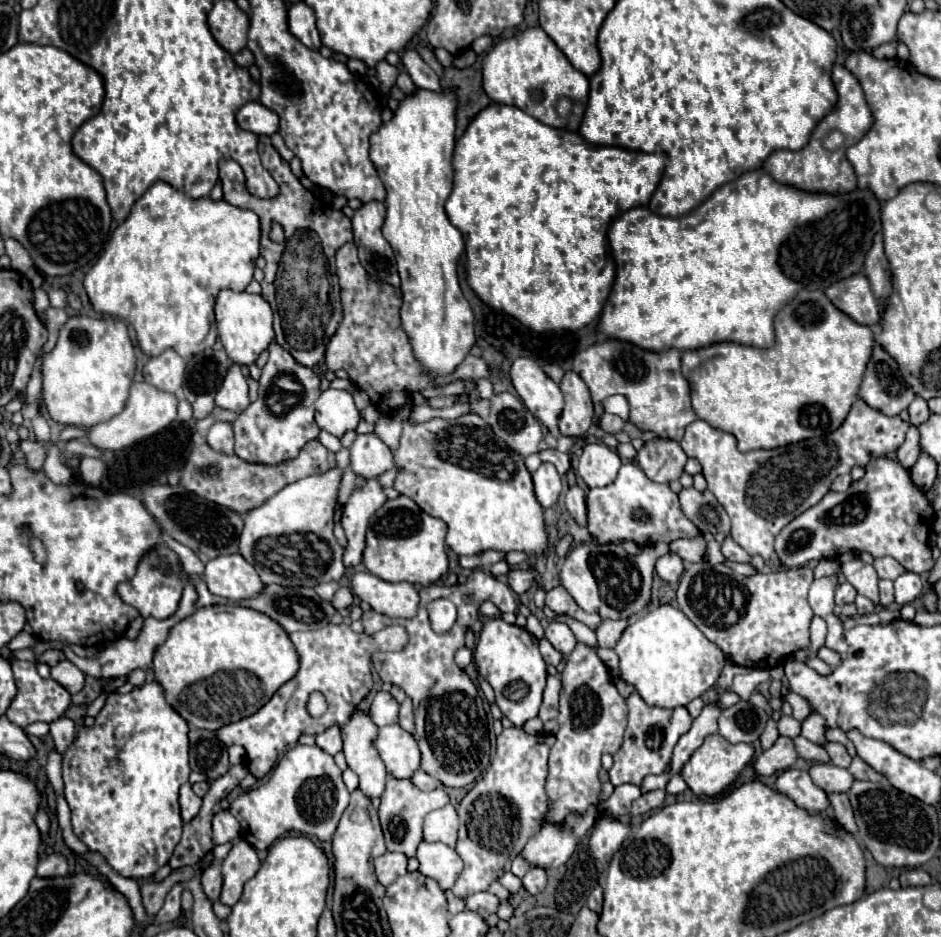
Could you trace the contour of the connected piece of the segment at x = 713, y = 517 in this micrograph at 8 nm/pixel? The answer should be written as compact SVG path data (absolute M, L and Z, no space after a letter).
M683 488L679 494L679 500L685 516L701 532L729 534L729 516L709 490L697 492L695 488Z

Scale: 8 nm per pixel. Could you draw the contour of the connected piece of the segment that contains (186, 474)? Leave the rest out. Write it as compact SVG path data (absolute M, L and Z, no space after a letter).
M309 440L297 458L277 464L277 466L263 466L263 464L249 464L241 460L239 456L225 456L219 452L213 452L207 444L201 448L193 448L183 470L181 470L181 486L189 492L195 492L197 496L217 502L221 506L233 508L235 512L247 512L257 506L261 506L269 496L277 494L287 484L301 480L305 476L327 472L335 466L335 454L329 452L325 446L321 446L319 440Z

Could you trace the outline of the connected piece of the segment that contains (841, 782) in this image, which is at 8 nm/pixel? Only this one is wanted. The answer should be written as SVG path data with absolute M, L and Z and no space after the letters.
M815 764L811 770L809 770L813 782L825 790L827 794L843 794L843 792L849 792L851 784L853 784L853 776L849 770L845 768L837 768L833 764Z

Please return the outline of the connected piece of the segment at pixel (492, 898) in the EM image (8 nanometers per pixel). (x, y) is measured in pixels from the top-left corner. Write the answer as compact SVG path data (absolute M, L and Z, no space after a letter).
M477 892L477 894L471 894L465 898L465 904L467 904L467 910L473 910L473 912L481 912L481 916L489 916L493 912L497 912L497 906L499 906L499 898L491 892Z

